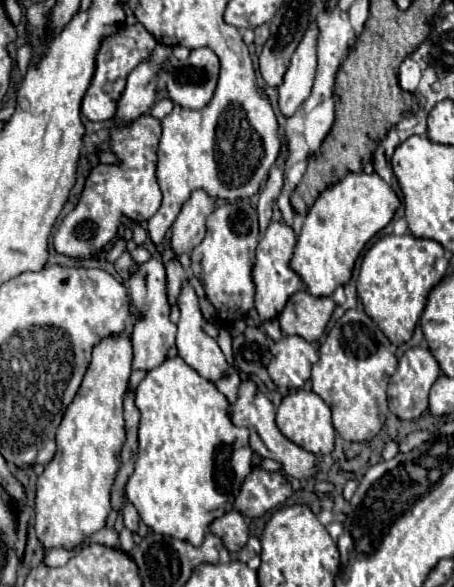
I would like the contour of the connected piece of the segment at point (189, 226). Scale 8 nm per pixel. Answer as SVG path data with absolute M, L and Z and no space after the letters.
M194 191L172 225L170 245L176 255L190 253L206 233L206 217L214 209L214 199L206 191Z

